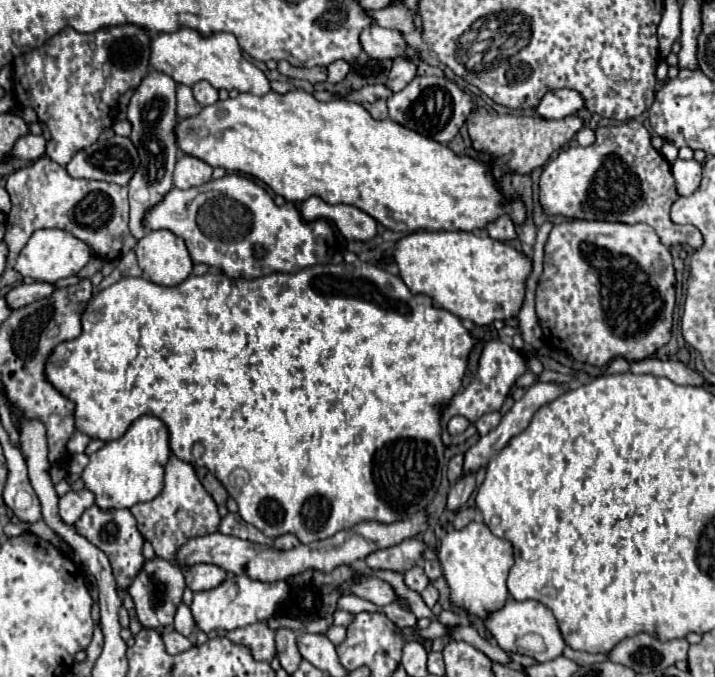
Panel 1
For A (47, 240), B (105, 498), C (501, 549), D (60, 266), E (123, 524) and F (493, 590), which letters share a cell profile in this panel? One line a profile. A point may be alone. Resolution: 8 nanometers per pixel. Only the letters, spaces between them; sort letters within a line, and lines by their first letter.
A D
B
C F
E

